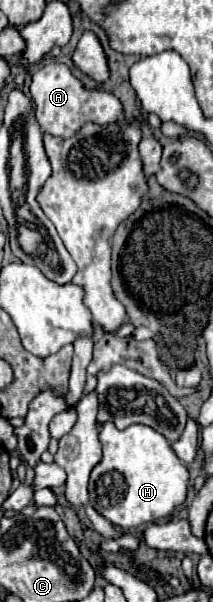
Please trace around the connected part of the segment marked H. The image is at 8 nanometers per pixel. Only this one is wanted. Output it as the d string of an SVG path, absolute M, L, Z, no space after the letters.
M105 423L99 433L103 459L91 471L89 503L121 529L133 529L153 523L183 505L189 489L189 471L173 453L171 443L147 425L131 425L119 431L113 423Z

